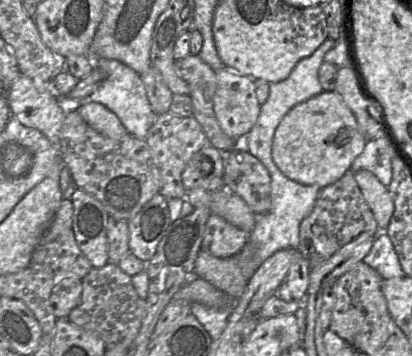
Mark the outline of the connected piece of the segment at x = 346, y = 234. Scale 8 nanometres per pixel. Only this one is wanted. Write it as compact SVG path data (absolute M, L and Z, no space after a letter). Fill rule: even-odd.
M347 171L336 182L321 188L312 211L300 224L298 249L304 259L308 261L310 271L336 253L340 248L358 238L361 234L377 235L380 228L375 217L364 199L360 187L355 179L355 172Z

